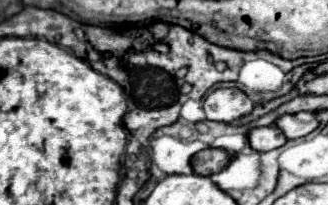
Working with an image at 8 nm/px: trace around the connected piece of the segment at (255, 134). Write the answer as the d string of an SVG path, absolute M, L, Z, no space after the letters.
M273 125L271 127L253 127L253 129L249 129L247 139L249 139L251 149L259 151L259 153L277 149L277 147L281 147L287 141L285 135Z

